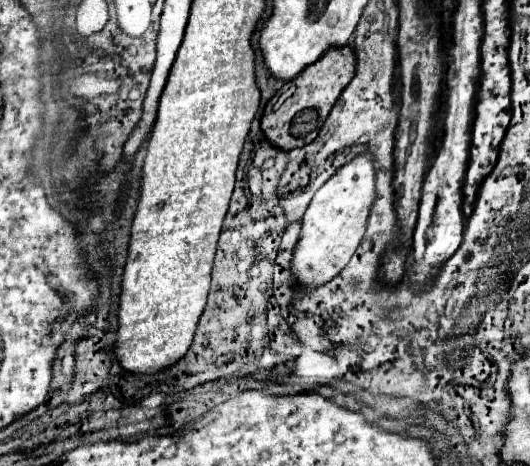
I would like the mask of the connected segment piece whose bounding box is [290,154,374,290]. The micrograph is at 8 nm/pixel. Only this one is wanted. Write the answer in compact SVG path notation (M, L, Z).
M362 154L350 164L342 166L312 198L304 218L302 230L292 254L290 272L304 290L316 290L336 278L356 252L374 202L374 162L372 154Z

